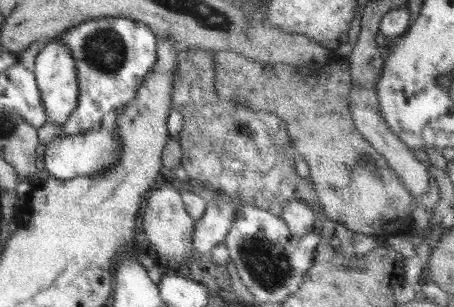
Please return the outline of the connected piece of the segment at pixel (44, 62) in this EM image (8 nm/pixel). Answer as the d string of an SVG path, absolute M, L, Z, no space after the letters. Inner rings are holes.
M56 36L54 40L41 47L35 58L34 75L43 108L47 114L47 121L57 124L60 128L62 124L66 124L69 115L77 108L78 103L77 68L75 68L71 50L67 44L63 44L62 36Z

